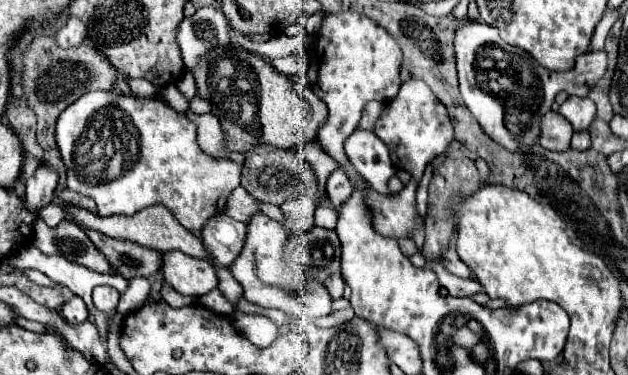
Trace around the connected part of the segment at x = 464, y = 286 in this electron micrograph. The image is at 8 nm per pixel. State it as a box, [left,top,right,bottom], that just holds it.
[431,263,481,297]

